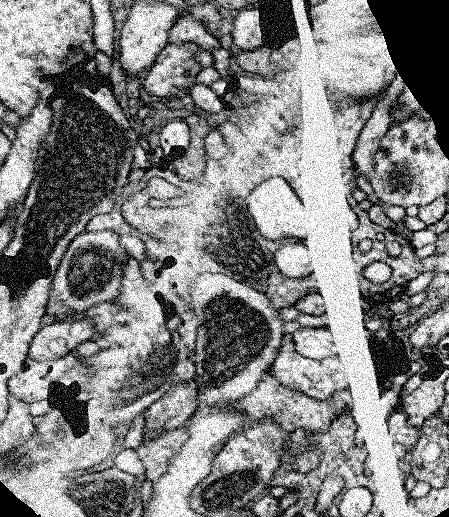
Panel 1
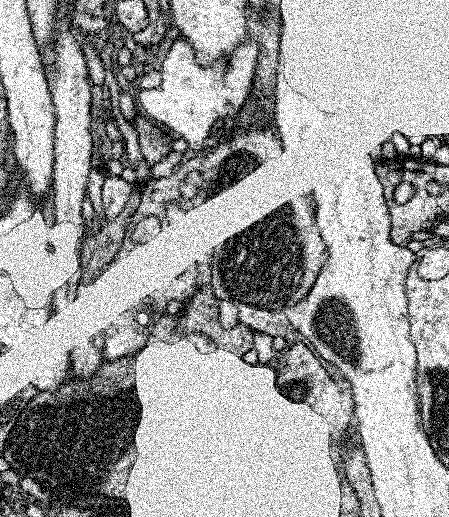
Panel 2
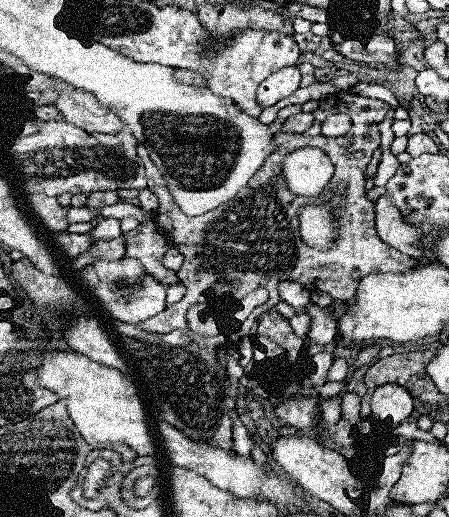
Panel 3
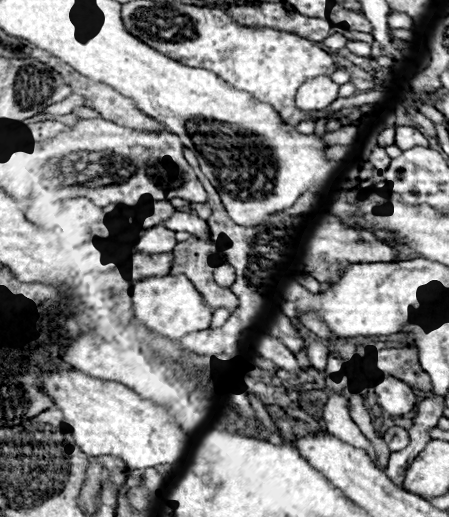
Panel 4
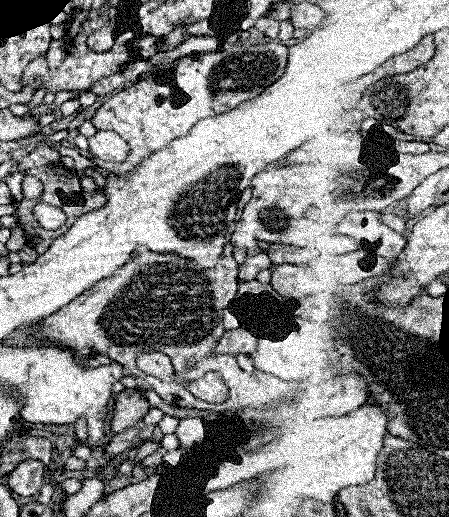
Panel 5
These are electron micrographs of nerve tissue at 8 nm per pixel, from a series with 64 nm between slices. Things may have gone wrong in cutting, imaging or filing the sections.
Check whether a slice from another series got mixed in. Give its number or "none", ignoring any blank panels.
none

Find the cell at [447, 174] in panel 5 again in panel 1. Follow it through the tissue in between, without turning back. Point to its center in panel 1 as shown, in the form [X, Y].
[12, 431]

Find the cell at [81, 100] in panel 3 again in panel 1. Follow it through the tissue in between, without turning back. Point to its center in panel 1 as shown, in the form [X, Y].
[171, 410]

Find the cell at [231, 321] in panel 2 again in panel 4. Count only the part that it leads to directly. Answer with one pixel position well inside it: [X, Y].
[223, 275]

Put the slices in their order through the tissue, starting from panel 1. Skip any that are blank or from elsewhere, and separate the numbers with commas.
1, 3, 4, 5, 2

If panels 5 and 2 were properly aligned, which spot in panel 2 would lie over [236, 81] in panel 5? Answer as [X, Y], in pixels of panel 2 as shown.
[441, 410]

